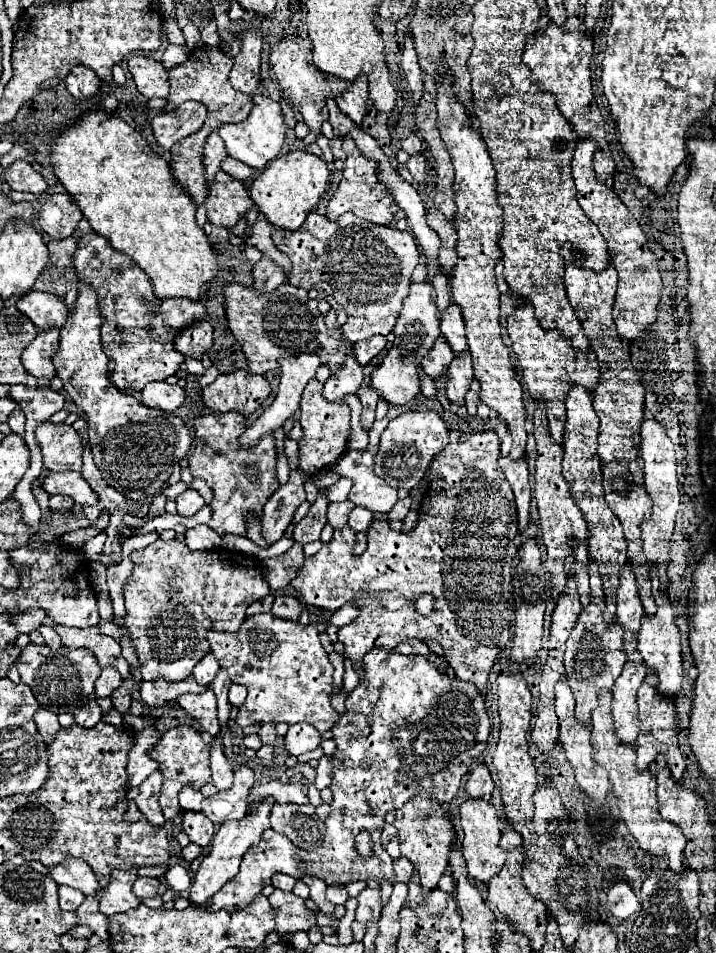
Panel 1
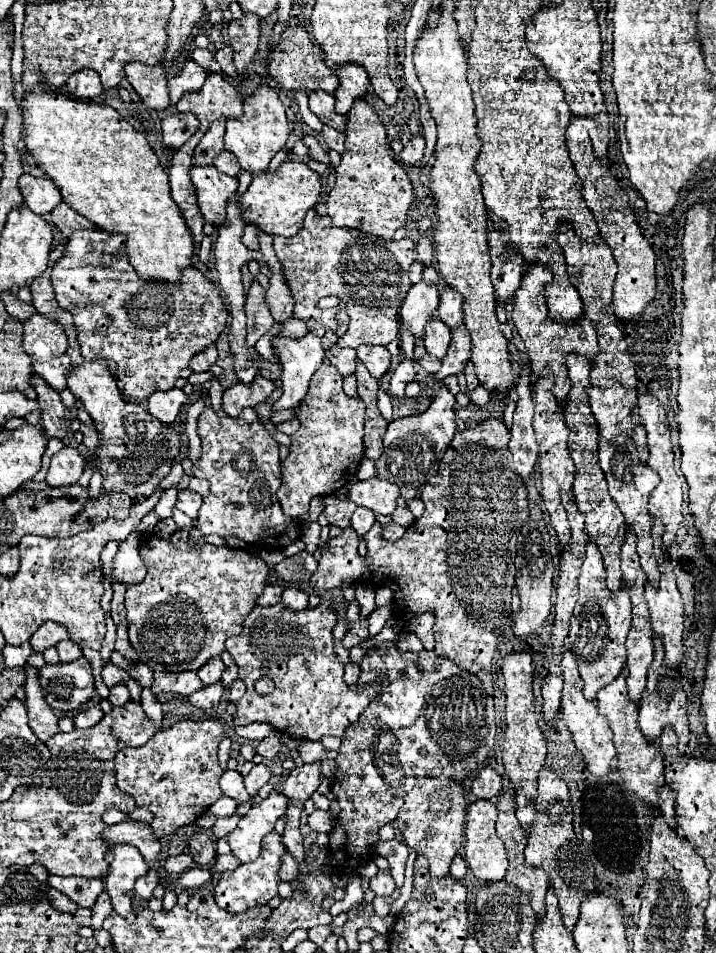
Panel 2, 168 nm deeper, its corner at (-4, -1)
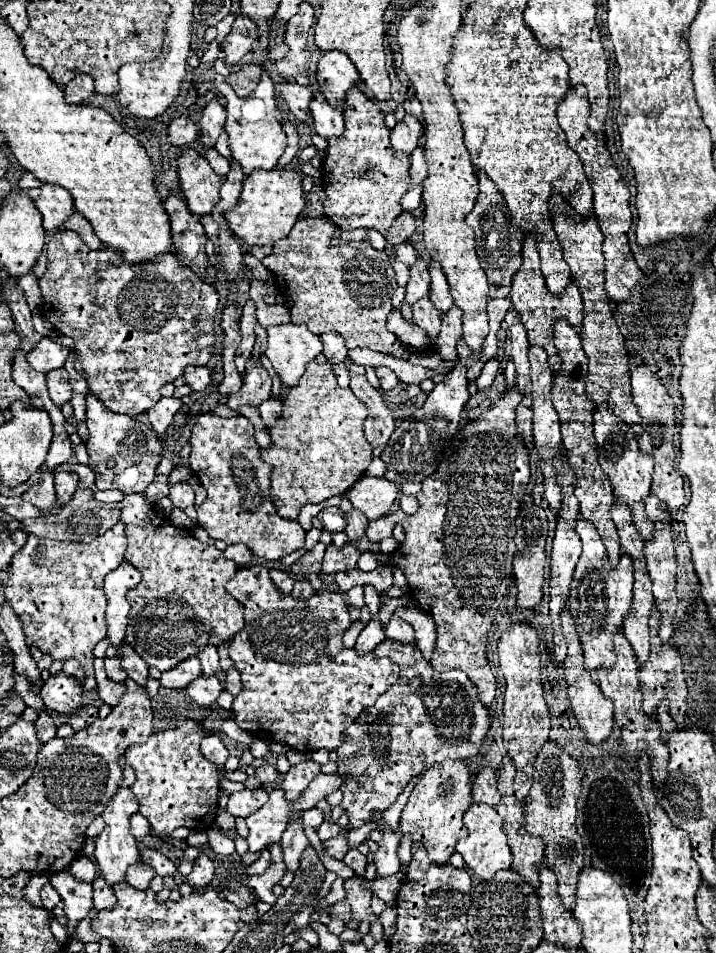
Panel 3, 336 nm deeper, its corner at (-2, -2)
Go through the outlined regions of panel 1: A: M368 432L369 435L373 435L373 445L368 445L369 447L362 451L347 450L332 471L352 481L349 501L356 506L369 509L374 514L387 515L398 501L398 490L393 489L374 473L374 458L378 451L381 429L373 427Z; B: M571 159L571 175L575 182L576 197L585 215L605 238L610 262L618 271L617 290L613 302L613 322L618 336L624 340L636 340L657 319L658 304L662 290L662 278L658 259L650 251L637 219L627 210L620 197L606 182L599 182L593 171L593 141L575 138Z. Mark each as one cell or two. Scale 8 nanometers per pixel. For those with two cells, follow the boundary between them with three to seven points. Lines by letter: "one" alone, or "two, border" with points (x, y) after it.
A: one
B: one

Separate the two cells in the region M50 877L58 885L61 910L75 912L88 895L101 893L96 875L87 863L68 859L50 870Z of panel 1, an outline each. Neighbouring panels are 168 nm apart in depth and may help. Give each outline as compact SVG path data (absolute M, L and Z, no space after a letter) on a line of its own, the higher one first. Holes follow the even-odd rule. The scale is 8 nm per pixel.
M68 859L50 870L50 877L58 886L66 885L81 891L83 895L96 895L101 893L96 875L87 863L77 859Z
M66 885L58 886L58 896L60 899L61 910L67 912L75 912L86 897L81 891Z

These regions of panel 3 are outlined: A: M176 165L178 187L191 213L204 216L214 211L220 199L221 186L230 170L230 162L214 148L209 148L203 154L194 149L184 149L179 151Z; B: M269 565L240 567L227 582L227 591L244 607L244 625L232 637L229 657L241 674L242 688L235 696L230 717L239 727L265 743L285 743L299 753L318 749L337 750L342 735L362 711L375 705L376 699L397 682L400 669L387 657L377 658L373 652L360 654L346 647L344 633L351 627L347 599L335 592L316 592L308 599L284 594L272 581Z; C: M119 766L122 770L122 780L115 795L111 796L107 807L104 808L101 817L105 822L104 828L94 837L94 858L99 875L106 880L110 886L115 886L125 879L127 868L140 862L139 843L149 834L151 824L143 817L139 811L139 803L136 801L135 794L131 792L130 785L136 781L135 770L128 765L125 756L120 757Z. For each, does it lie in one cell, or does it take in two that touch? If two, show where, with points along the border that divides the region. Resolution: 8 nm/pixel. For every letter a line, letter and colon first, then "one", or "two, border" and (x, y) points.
A: two, border (203, 153), (210, 167), (219, 175), (224, 176)
B: one
C: two, border (137, 812), (128, 819), (128, 830), (138, 843)

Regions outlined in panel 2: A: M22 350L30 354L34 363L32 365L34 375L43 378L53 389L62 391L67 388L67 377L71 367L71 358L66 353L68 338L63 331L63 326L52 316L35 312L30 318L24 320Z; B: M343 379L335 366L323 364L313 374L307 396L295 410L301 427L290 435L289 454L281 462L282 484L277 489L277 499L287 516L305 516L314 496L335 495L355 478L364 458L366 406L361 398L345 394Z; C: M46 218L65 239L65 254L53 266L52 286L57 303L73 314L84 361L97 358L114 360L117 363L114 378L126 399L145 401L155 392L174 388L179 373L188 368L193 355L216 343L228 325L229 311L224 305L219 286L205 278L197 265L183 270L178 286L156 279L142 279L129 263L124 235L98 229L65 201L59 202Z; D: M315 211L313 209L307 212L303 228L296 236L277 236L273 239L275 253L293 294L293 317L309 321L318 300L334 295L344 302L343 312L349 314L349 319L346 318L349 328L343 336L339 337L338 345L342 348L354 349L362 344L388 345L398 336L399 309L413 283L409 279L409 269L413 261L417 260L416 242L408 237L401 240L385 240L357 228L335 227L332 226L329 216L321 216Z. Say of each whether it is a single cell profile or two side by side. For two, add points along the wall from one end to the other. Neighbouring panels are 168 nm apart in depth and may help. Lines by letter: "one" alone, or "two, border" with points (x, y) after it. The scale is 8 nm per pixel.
A: two, border (65, 353), (60, 353), (44, 361), (34, 361)
B: one
C: two, border (95, 227), (77, 229), (65, 239)
D: one

